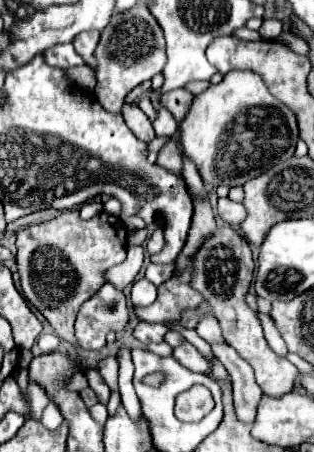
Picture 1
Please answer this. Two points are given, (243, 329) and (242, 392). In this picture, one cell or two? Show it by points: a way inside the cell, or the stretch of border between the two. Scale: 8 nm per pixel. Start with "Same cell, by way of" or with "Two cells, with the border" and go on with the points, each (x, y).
Two cells, with the border (226, 344), (233, 347), (253, 368), (254, 376), (257, 385), (261, 388), (262, 395)

